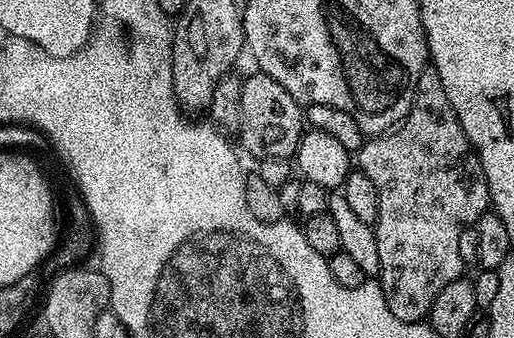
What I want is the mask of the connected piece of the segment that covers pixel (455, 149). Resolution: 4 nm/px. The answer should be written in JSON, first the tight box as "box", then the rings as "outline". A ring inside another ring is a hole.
{"box":[356,64,491,322],"outline":[[[427,64],[424,72],[420,72],[420,80],[416,80],[416,88],[414,89],[414,103],[410,105],[410,110],[405,114],[401,122],[387,130],[385,134],[375,134],[363,141],[362,147],[356,151],[356,166],[357,169],[364,171],[372,179],[372,184],[376,184],[376,196],[380,196],[380,212],[373,228],[376,236],[376,245],[380,248],[380,268],[378,269],[377,277],[380,279],[380,285],[384,292],[384,300],[388,304],[388,312],[392,312],[392,316],[396,316],[396,320],[401,322],[421,322],[429,315],[432,308],[432,300],[436,300],[436,296],[440,296],[441,290],[448,284],[452,284],[452,280],[463,277],[464,270],[462,269],[464,269],[464,263],[460,256],[460,232],[463,226],[474,224],[491,205],[490,189],[486,183],[478,153],[471,146],[460,120],[448,100],[448,92],[444,92],[444,84],[440,84],[440,72],[436,72],[433,64]]]}

